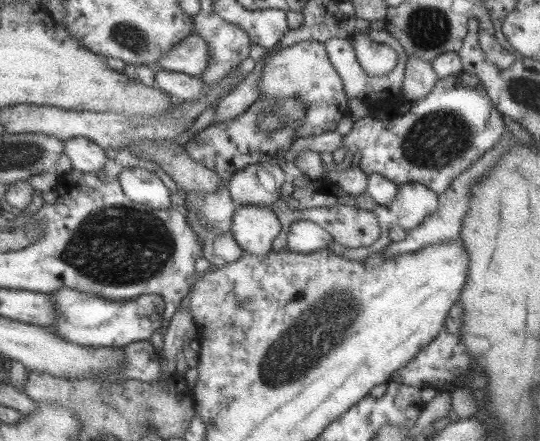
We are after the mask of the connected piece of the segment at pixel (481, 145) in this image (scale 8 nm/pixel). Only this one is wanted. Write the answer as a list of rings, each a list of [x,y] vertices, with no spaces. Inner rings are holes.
[[[465,71],[457,76],[451,75],[446,79],[440,79],[433,87],[433,91],[429,91],[425,97],[405,101],[399,105],[397,111],[391,111],[389,113],[389,141],[379,141],[385,129],[383,125],[373,125],[373,113],[365,116],[365,119],[355,120],[353,129],[343,136],[343,147],[352,151],[353,156],[357,153],[361,157],[358,166],[367,176],[377,173],[395,182],[398,186],[410,181],[419,182],[436,194],[447,190],[449,183],[457,175],[461,175],[477,159],[483,157],[487,150],[493,149],[493,146],[506,132],[503,115],[497,111],[489,99],[481,79]]]

